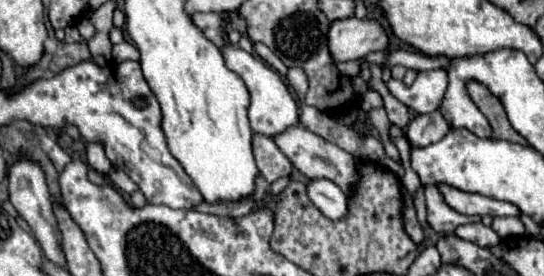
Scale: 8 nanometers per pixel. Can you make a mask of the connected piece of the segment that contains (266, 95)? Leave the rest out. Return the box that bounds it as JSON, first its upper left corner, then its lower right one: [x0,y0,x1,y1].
[222,45,300,137]

